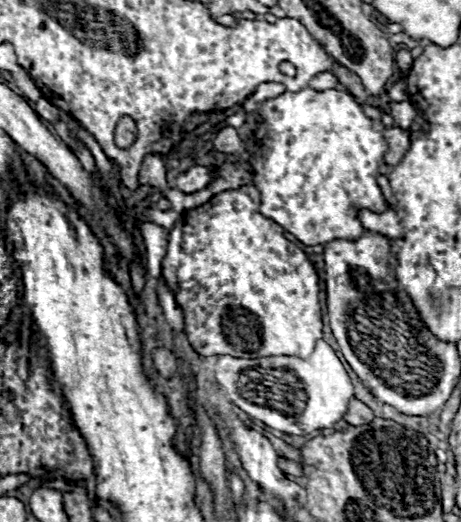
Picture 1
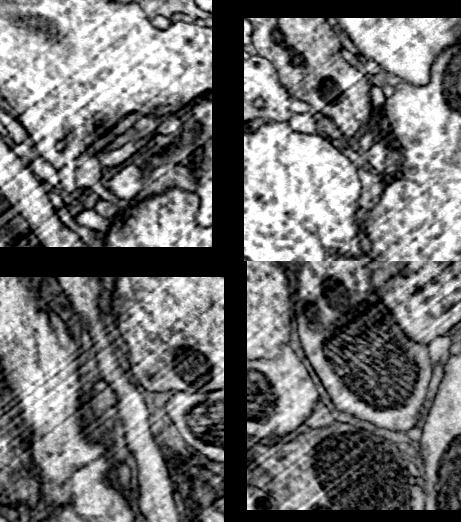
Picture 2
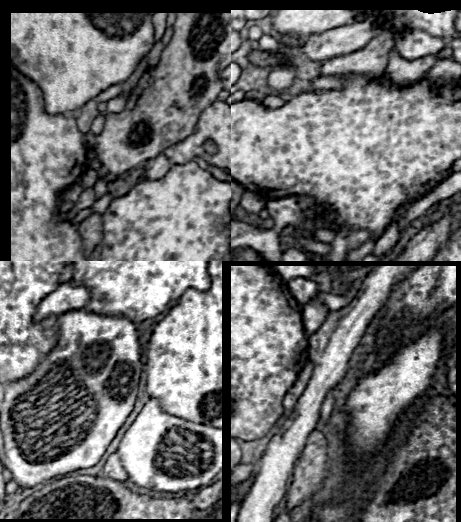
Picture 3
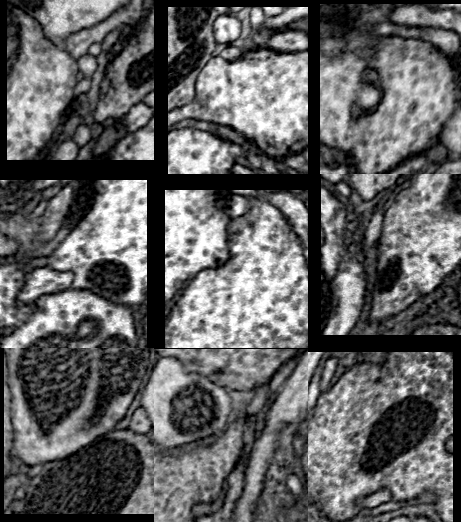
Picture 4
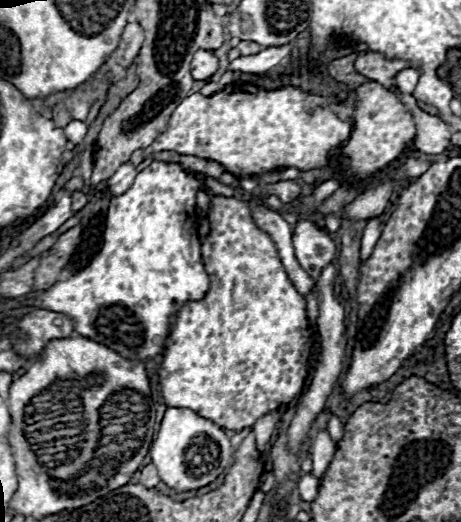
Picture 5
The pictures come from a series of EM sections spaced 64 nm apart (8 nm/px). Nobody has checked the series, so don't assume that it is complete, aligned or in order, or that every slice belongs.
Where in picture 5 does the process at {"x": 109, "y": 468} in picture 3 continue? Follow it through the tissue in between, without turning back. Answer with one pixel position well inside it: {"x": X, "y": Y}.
{"x": 150, "y": 479}

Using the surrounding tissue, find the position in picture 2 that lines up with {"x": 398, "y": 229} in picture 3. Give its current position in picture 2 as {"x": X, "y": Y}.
{"x": 22, "y": 137}

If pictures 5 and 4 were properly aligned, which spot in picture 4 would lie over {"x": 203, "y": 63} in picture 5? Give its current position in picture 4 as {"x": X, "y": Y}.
{"x": 225, "y": 25}

